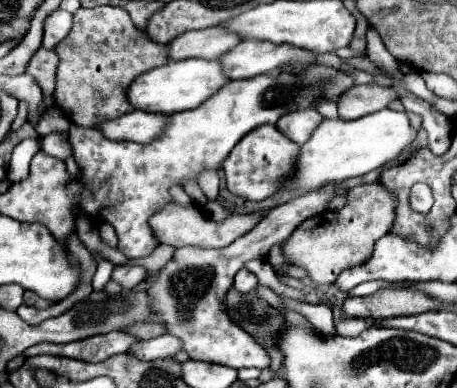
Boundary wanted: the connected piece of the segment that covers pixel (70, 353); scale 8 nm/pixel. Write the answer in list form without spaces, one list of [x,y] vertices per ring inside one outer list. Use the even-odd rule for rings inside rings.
[[[111,331],[105,335],[93,335],[87,339],[81,339],[77,343],[65,343],[65,345],[55,345],[55,343],[41,343],[25,349],[23,357],[33,357],[33,355],[61,355],[61,357],[71,357],[79,361],[89,361],[89,363],[99,363],[105,361],[107,357],[115,353],[127,353],[131,345],[135,345],[139,339],[125,333],[125,331]]]

